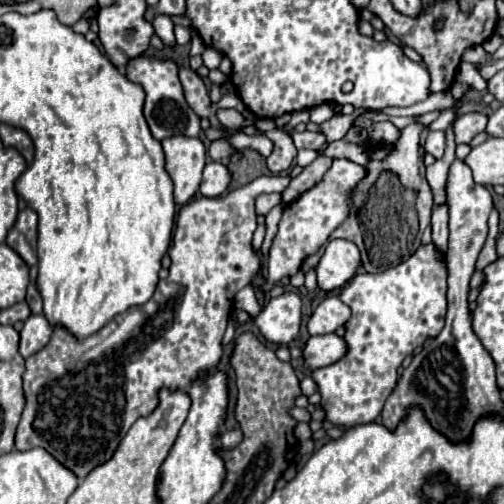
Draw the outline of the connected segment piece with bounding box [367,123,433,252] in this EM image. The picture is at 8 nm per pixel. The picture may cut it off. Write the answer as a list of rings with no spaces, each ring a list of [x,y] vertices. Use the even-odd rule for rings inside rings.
[[[411,123],[411,125],[407,125],[405,129],[401,129],[401,137],[399,137],[399,141],[395,143],[395,147],[393,147],[393,151],[391,151],[391,155],[387,157],[387,159],[383,159],[383,161],[369,161],[367,163],[367,175],[377,175],[377,171],[389,171],[389,173],[395,173],[397,177],[399,177],[399,181],[401,181],[401,185],[405,187],[405,189],[411,189],[411,191],[417,191],[417,219],[419,222],[419,231],[415,240],[415,245],[413,245],[413,252],[421,245],[421,239],[424,230],[430,225],[431,221],[431,211],[433,211],[433,195],[431,195],[431,187],[429,187],[429,183],[427,183],[427,179],[425,177],[425,165],[423,161],[423,155],[425,155],[425,149],[423,149],[423,145],[425,145],[425,137],[427,137],[427,127],[425,125],[421,125],[421,123]]]

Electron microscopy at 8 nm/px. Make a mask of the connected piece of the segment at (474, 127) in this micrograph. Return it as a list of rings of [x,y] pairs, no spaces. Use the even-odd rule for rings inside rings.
[[[467,113],[459,119],[453,121],[453,133],[455,133],[455,143],[471,143],[471,139],[481,133],[487,125],[487,115],[485,113]]]

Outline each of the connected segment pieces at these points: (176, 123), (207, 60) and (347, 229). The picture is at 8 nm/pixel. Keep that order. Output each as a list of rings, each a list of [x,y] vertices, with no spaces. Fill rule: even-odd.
[[[137,57],[129,61],[129,67],[125,71],[125,77],[133,83],[139,83],[147,95],[145,99],[145,119],[149,123],[149,129],[157,141],[163,141],[173,135],[185,135],[185,137],[197,137],[201,133],[199,117],[195,111],[187,105],[183,97],[183,89],[177,77],[177,65],[173,61],[161,61],[155,57]]]
[[[207,47],[205,53],[203,53],[203,63],[205,63],[209,69],[217,69],[219,63],[221,63],[221,59],[223,59],[223,53],[217,51],[217,49],[213,49],[213,47]]]
[[[349,215],[347,221],[331,234],[330,239],[347,239],[347,241],[353,241],[355,245],[359,245],[359,249],[363,249],[363,235],[361,235],[357,215]]]

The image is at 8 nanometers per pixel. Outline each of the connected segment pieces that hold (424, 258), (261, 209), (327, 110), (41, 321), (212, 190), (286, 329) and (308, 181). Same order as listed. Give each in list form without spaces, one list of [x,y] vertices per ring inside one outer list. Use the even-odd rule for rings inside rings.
[[[433,243],[421,245],[407,261],[383,273],[357,273],[343,287],[339,297],[353,311],[345,325],[347,355],[329,367],[315,369],[311,375],[319,385],[327,421],[355,427],[379,417],[385,399],[395,387],[397,369],[403,359],[443,329],[447,311],[445,293],[447,265],[439,259]]]
[[[269,193],[269,195],[259,195],[257,197],[257,213],[259,215],[267,215],[275,205],[281,203],[281,195],[279,193]]]
[[[327,104],[316,106],[310,110],[310,120],[316,124],[331,119],[335,115],[333,108]]]
[[[29,315],[29,319],[25,321],[23,329],[21,329],[21,341],[19,341],[19,353],[27,359],[29,355],[37,353],[41,347],[47,345],[47,341],[51,339],[53,327],[49,325],[49,321],[43,315]]]
[[[211,161],[203,169],[203,181],[201,181],[201,195],[205,197],[217,197],[221,195],[229,185],[229,169],[223,163]]]
[[[283,293],[269,301],[263,311],[253,318],[261,335],[271,343],[289,343],[299,333],[301,299],[297,293]]]
[[[317,157],[311,165],[307,165],[297,177],[291,179],[289,187],[283,191],[283,201],[285,203],[291,203],[295,201],[305,189],[311,189],[317,181],[321,181],[323,173],[331,167],[331,159],[325,159],[325,157]]]

